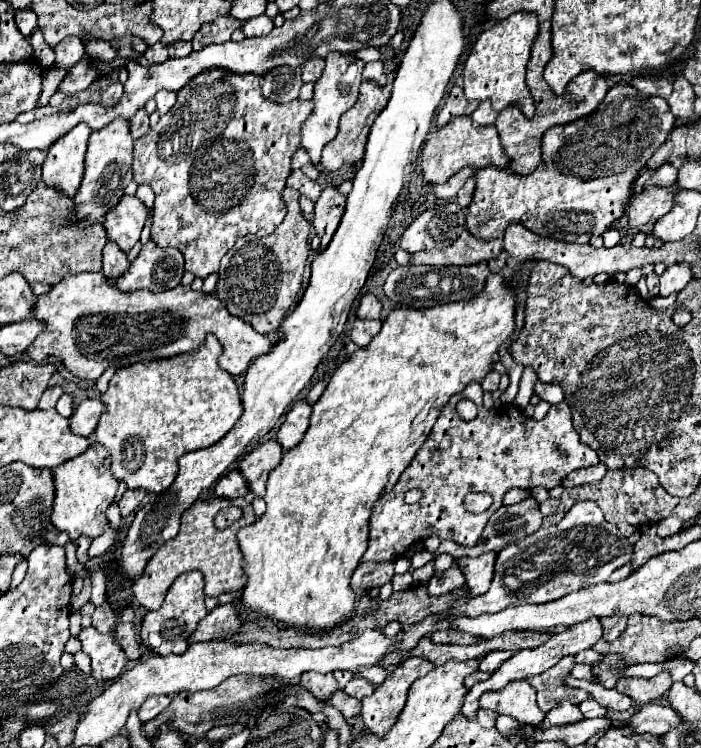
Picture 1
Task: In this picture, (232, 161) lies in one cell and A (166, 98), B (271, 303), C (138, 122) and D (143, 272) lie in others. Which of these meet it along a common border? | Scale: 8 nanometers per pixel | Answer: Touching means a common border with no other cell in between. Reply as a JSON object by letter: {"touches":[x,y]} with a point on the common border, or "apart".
{"A":{"touches":[172,106]},"B":{"touches":[257,235]},"C":{"touches":[143,135]},"D":{"touches":[175,248]}}

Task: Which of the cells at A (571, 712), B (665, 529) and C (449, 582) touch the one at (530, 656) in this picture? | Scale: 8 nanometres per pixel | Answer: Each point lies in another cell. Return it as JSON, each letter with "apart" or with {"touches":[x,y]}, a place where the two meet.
{"A":"apart","B":"apart","C":"apart"}

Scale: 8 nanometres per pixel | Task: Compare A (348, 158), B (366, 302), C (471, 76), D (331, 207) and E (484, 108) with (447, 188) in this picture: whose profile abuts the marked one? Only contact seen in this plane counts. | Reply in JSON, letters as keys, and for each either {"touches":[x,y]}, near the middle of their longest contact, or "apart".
{"A":"apart","B":"apart","C":"apart","D":"apart","E":"apart"}

